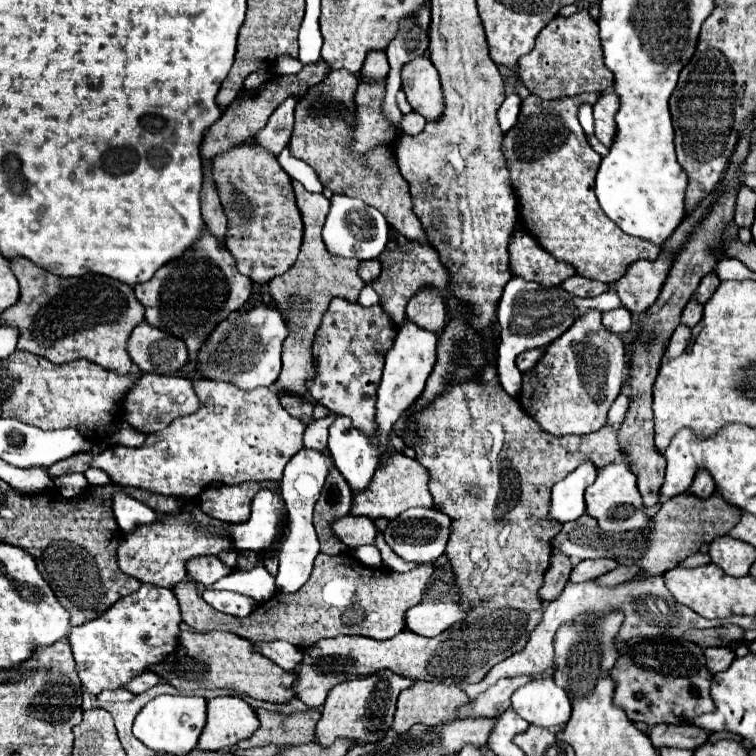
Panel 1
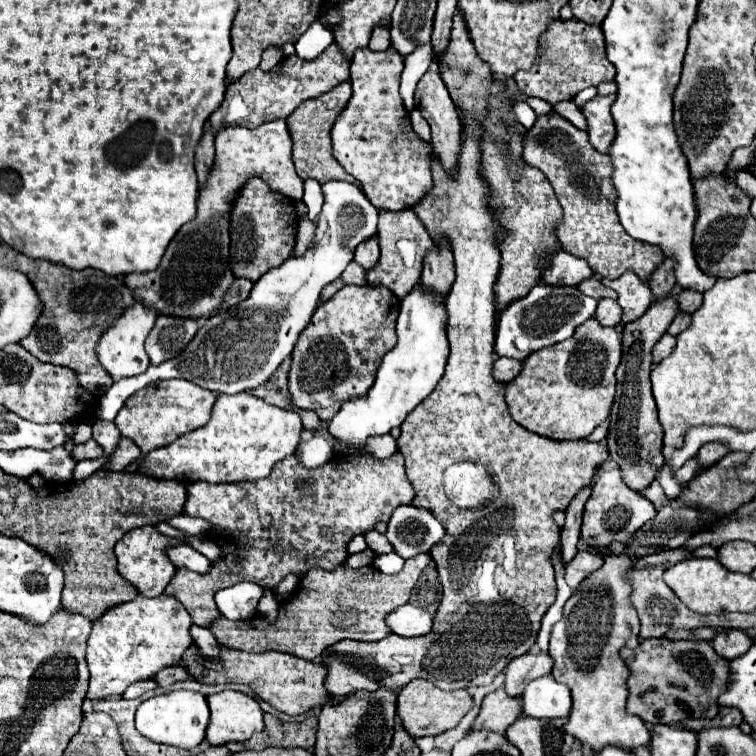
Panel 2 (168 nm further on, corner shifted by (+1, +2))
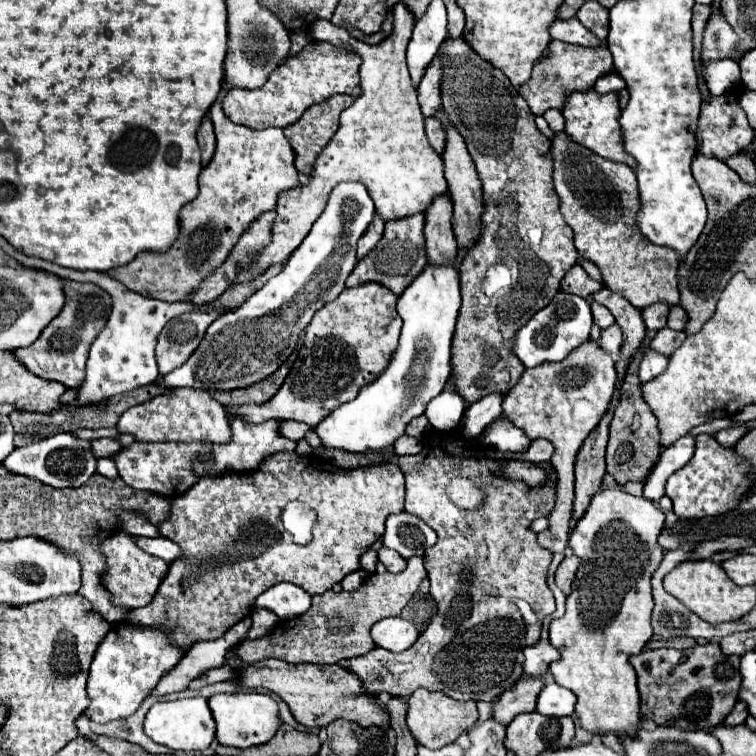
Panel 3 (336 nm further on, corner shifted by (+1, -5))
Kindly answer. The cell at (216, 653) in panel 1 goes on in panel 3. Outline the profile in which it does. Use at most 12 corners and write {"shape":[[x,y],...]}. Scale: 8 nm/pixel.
{"shape":[[264,659],[234,681],[264,687],[296,721],[390,729],[388,711],[342,665]]}

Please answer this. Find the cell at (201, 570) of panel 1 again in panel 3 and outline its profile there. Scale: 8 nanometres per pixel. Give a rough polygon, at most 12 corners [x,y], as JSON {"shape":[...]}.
{"shape":[[136,537],[142,551],[172,563],[180,547],[166,539]]}

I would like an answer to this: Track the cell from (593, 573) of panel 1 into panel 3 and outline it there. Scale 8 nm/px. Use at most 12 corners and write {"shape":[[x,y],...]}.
{"shape":[[566,557],[556,569],[556,585],[570,593],[580,559]]}

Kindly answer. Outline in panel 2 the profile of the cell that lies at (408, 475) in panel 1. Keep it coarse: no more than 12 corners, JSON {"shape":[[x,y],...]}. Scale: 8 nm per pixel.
{"shape":[[296,456],[264,480],[188,484],[224,558],[164,594],[194,624],[214,594],[334,568],[412,504],[404,456]]}

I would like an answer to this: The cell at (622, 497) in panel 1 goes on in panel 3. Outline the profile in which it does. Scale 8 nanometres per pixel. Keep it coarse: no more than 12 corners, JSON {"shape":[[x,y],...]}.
{"shape":[[602,489],[568,545],[554,681],[590,733],[636,735],[664,513]]}

